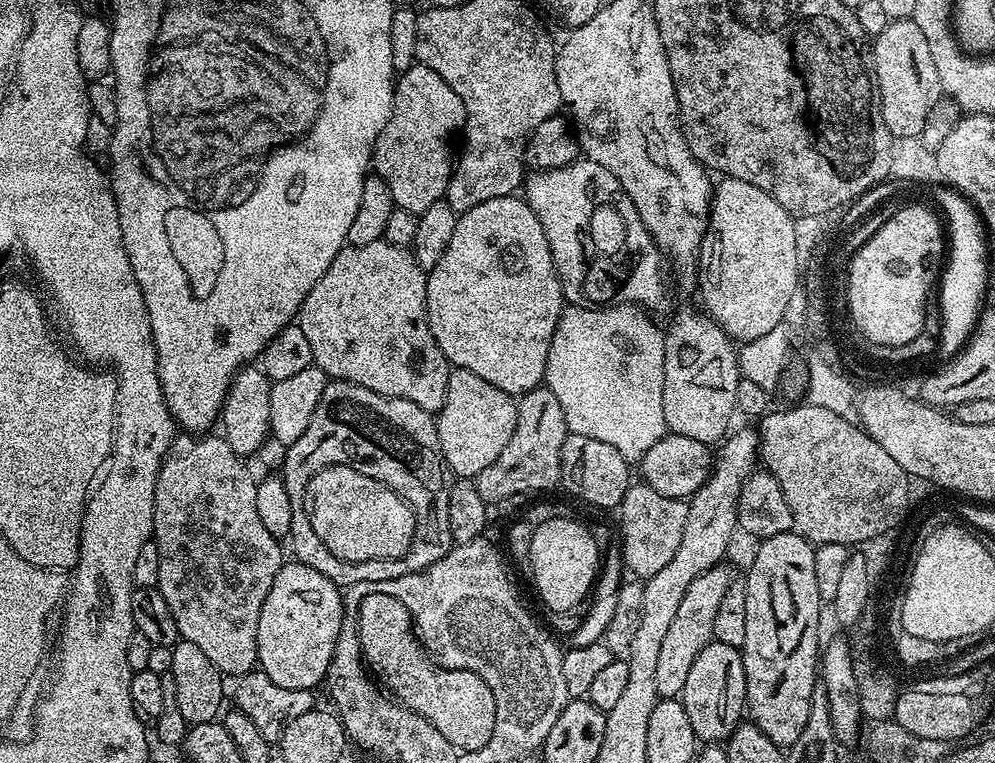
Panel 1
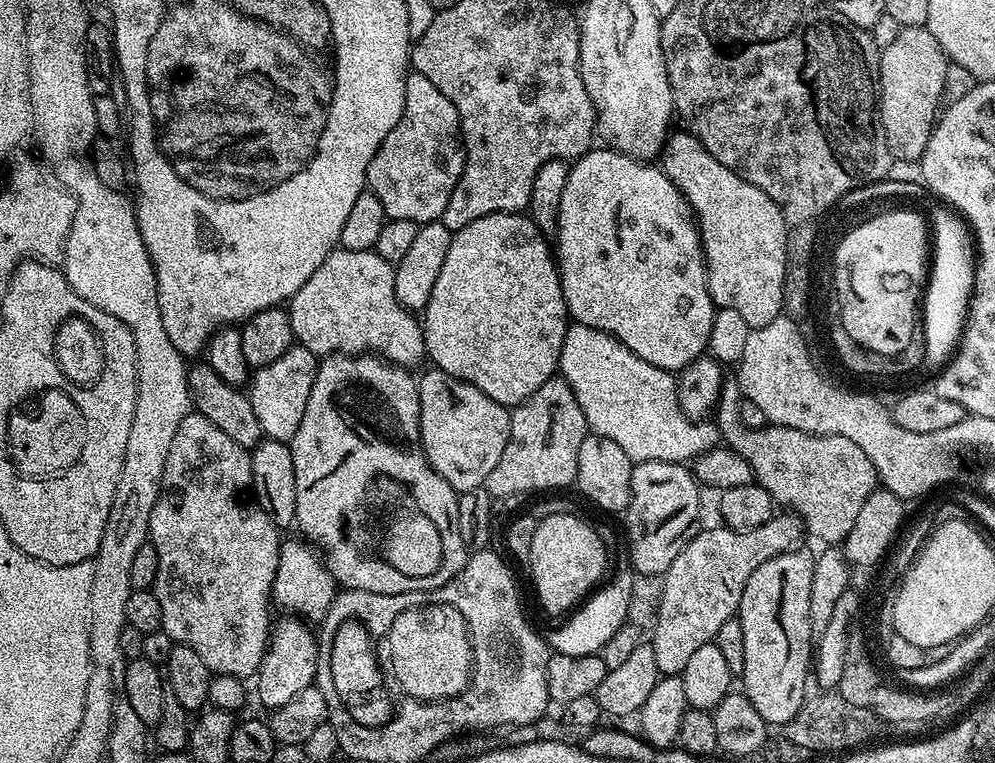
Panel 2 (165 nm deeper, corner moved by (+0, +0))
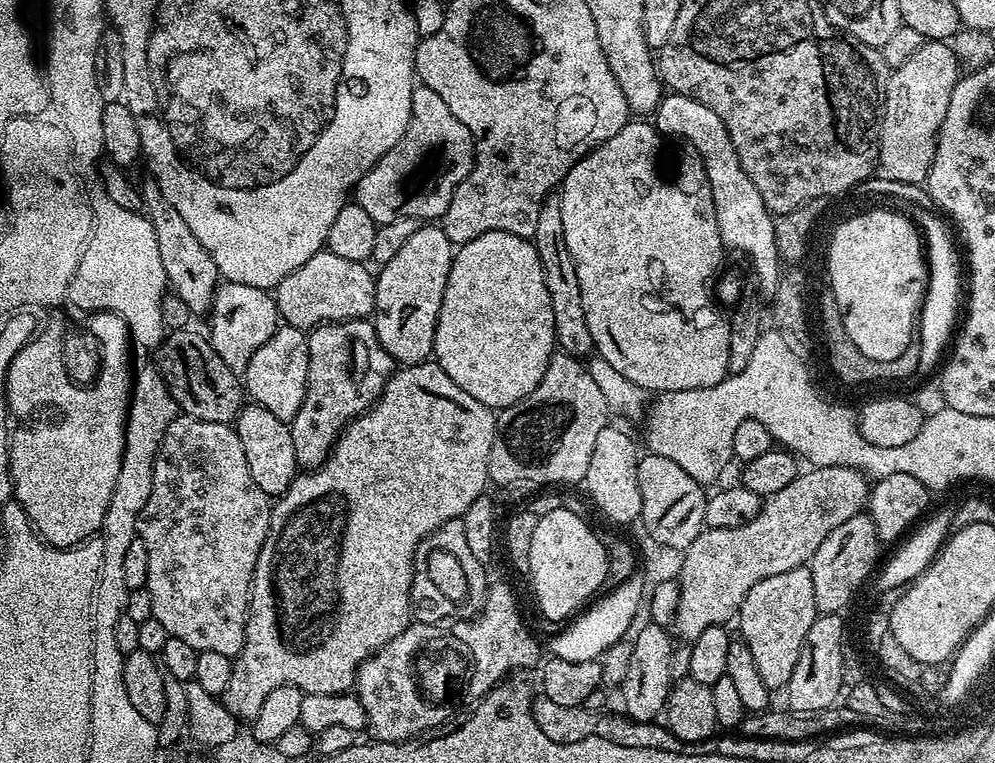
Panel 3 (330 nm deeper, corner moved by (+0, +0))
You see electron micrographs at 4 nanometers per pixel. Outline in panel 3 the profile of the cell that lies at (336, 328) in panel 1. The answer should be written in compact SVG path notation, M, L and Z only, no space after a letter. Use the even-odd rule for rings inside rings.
M327 250L316 252L276 285L274 295L281 321L311 330L325 322L371 317L376 312L376 276L371 270L367 263L350 262L350 258L338 258L338 254Z

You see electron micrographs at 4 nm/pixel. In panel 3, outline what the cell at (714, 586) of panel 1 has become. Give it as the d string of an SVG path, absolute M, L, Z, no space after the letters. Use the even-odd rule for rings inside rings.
M809 467L790 486L767 497L760 505L758 518L746 522L746 526L730 530L705 527L684 552L684 565L678 577L680 597L674 617L675 635L680 635L681 641L691 642L705 630L727 625L727 620L739 613L744 596L762 578L774 578L774 574L805 567L830 530L842 526L846 518L861 515L869 491L869 477L859 468Z

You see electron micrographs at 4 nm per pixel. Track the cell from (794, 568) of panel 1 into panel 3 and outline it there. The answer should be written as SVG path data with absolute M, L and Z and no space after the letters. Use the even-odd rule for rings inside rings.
M808 566L786 570L786 574L774 574L774 578L762 578L762 582L744 596L738 613L738 636L746 642L746 646L750 646L758 674L769 690L783 689L790 682L806 630L810 630L817 615L812 570Z

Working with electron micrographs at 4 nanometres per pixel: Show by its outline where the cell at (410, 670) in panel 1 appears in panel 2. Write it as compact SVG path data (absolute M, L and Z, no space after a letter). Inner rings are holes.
M358 620L344 622L335 633L331 646L330 666L334 688L352 720L367 728L379 728L385 727L391 721L394 712L390 698L380 682L380 668L370 641L372 635L363 623Z

